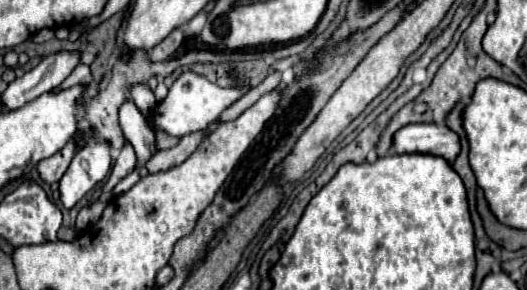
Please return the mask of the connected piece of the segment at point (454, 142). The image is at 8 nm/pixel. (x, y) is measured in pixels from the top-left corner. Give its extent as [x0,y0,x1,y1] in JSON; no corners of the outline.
[392,123,460,161]

